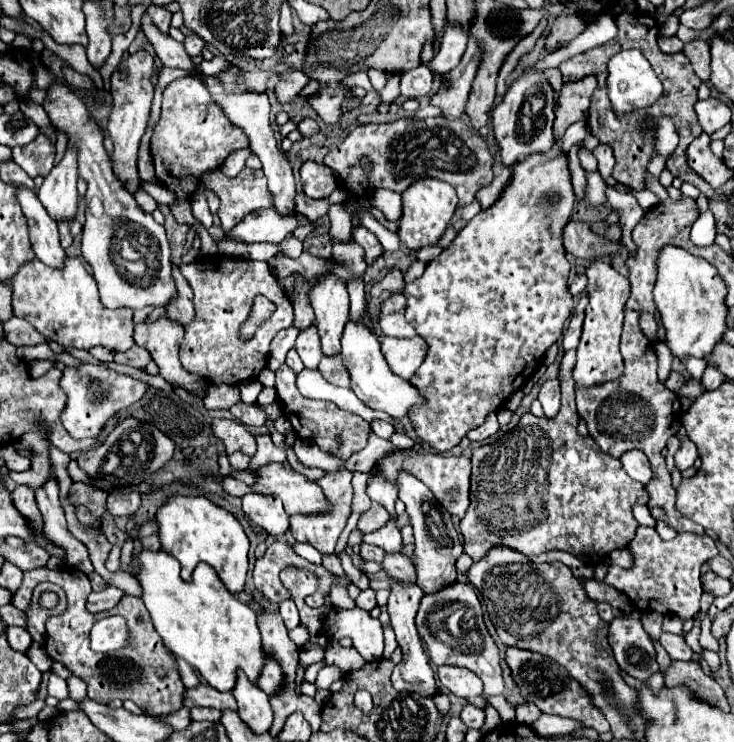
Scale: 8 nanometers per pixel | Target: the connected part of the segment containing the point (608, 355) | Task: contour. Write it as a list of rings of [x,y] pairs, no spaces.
[[[596,259],[586,267],[588,275],[588,307],[582,329],[582,339],[576,349],[576,365],[572,369],[572,377],[578,385],[594,385],[620,377],[622,371],[622,355],[620,355],[620,333],[624,319],[624,305],[630,297],[630,283],[624,275],[620,275],[610,263]]]

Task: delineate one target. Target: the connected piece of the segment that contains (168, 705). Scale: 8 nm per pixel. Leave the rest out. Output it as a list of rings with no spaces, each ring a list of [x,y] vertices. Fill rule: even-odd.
[[[44,567],[44,569],[32,569],[24,573],[24,581],[20,589],[14,593],[12,603],[18,609],[28,611],[32,603],[32,591],[42,581],[50,581],[62,587],[68,599],[66,611],[46,621],[44,647],[54,661],[60,661],[62,665],[66,665],[72,671],[72,675],[80,677],[86,683],[88,699],[96,703],[108,703],[112,699],[120,699],[120,701],[130,699],[142,709],[144,715],[154,715],[154,717],[166,717],[184,705],[186,687],[180,679],[176,657],[164,647],[160,635],[156,635],[156,629],[152,627],[152,621],[148,619],[148,611],[140,597],[124,595],[114,609],[102,611],[102,613],[90,613],[86,609],[86,599],[92,593],[88,575],[72,567],[64,567],[64,569]],[[110,615],[122,615],[126,619],[130,641],[128,641],[128,647],[122,647],[116,655],[100,655],[90,649],[90,629],[98,619],[110,617]]]

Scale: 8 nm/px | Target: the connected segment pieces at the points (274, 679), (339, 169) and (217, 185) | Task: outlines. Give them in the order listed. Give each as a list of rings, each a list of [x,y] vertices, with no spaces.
[[[264,657],[264,665],[258,675],[256,685],[260,689],[264,689],[264,693],[268,693],[268,695],[272,695],[272,691],[276,691],[276,687],[280,687],[280,665],[274,659]]]
[[[432,117],[422,121],[398,119],[386,125],[360,125],[356,127],[338,147],[334,147],[326,157],[324,165],[338,173],[340,181],[354,193],[366,195],[364,171],[360,171],[358,155],[366,155],[372,161],[372,179],[366,179],[368,187],[384,187],[402,193],[412,181],[420,177],[434,177],[450,183],[458,193],[458,203],[468,205],[474,201],[476,191],[490,185],[494,179],[494,157],[482,137],[472,133],[472,127],[462,123],[462,119]]]
[[[244,167],[236,177],[226,177],[220,169],[214,169],[206,171],[202,175],[202,181],[208,187],[212,187],[212,191],[220,197],[218,217],[226,233],[236,223],[240,223],[248,213],[272,207],[274,203],[274,197],[268,191],[262,171]]]

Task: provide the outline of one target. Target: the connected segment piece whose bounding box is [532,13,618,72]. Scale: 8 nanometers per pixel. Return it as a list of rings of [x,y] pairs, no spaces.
[[[608,13],[600,15],[596,21],[592,21],[580,35],[576,35],[570,45],[554,51],[554,53],[548,53],[548,55],[542,60],[536,63],[532,69],[538,72],[544,72],[548,68],[556,67],[560,65],[562,61],[582,53],[582,51],[588,51],[588,49],[594,49],[598,45],[604,45],[608,41],[612,41],[618,33],[618,25],[616,25],[616,19]]]

